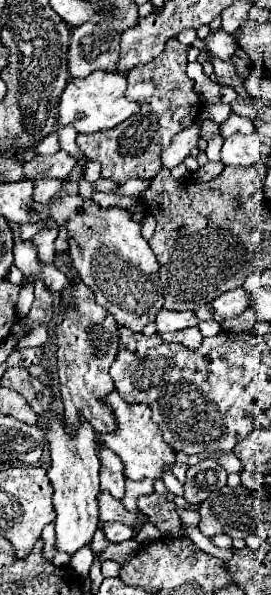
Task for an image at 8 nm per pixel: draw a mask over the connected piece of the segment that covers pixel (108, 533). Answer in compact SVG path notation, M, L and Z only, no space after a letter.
M106 522L102 524L102 532L110 542L124 542L132 538L132 528L120 522Z

